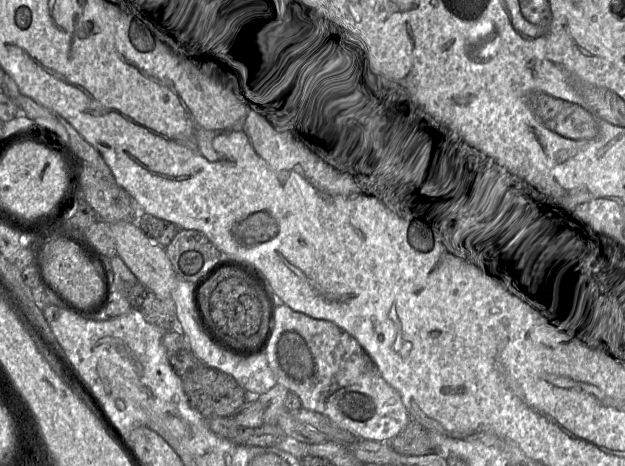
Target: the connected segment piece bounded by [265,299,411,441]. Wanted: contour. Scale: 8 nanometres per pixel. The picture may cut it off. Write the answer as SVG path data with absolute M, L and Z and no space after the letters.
M271 299L271 329L265 351L268 364L277 383L297 394L303 408L328 417L356 439L389 441L406 427L411 418L399 392L382 377L375 362L354 337L329 320L312 318L284 303L274 302Z

